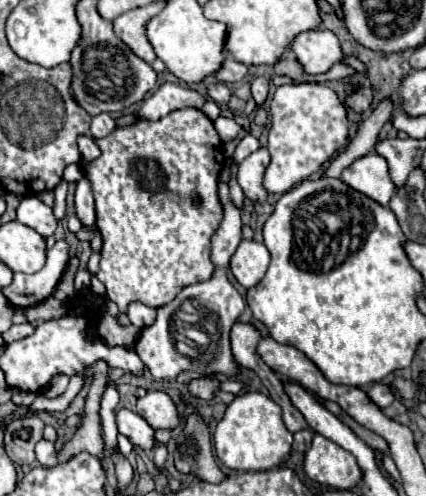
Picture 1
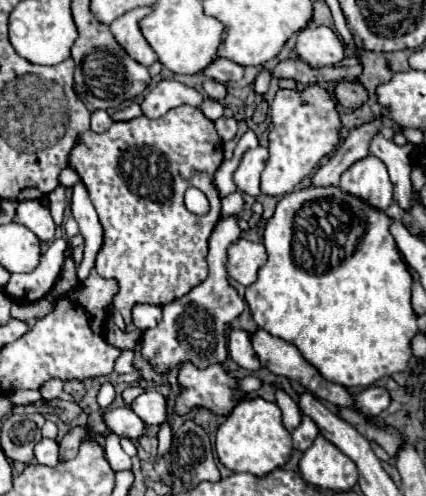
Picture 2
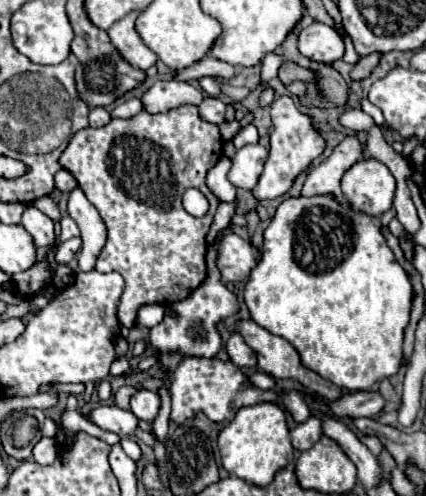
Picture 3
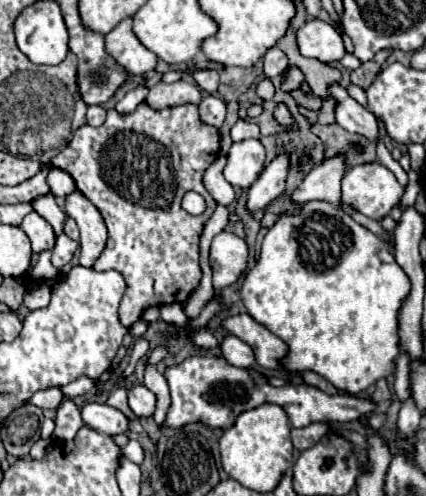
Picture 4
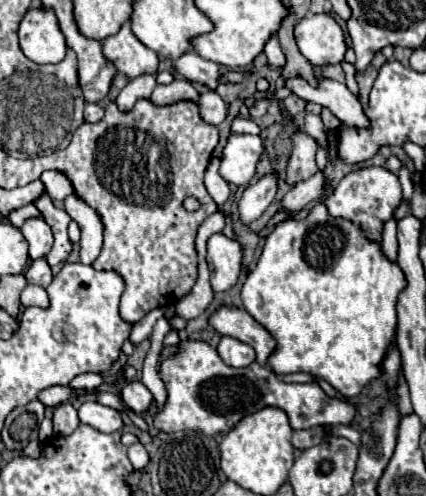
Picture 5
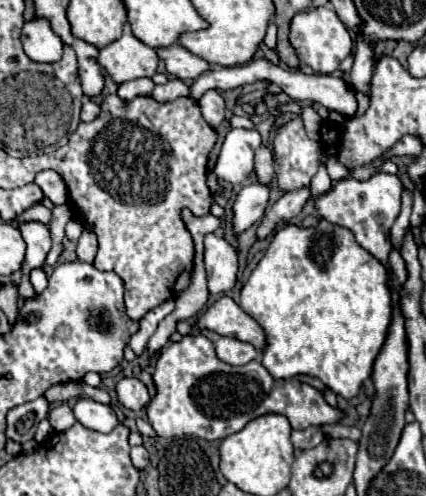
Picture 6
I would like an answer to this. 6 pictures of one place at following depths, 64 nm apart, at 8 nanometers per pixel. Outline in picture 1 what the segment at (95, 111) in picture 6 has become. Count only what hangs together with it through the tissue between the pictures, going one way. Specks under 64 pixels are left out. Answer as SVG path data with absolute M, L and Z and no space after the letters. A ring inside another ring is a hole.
M98 114L92 118L92 126L90 126L90 134L94 138L104 138L108 136L108 132L112 132L112 128L116 128L116 122L110 114Z

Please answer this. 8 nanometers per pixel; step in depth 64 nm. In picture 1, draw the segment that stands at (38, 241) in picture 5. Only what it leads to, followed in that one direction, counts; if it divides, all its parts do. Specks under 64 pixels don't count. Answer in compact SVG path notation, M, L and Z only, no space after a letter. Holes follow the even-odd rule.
M24 196L20 206L18 206L18 222L34 228L36 232L40 232L42 236L52 236L58 220L54 218L54 212L50 206L46 206L40 198L36 196Z

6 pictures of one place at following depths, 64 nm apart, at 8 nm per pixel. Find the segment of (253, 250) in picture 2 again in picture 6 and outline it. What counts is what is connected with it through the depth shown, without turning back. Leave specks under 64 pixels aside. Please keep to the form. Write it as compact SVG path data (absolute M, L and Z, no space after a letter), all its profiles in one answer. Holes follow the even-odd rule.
M208 234L204 240L204 266L208 274L210 294L222 294L234 288L238 276L238 252L236 248L216 234Z

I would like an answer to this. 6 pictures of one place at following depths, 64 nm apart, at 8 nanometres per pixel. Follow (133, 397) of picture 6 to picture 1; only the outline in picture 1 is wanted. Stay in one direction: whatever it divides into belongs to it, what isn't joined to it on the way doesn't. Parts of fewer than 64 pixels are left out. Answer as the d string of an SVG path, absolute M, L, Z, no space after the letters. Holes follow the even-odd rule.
M148 392L144 398L138 400L138 414L152 426L174 430L180 426L178 408L170 394L166 392Z

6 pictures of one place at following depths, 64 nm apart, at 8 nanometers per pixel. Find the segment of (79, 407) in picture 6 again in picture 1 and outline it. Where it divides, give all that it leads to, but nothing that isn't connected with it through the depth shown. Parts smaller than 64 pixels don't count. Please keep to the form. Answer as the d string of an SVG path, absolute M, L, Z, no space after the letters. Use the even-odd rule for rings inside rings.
M120 410L116 414L116 420L118 420L118 432L124 434L134 446L138 446L142 450L150 450L156 446L154 428L136 412Z

